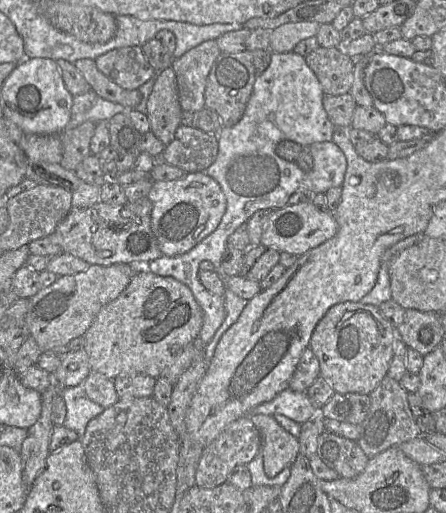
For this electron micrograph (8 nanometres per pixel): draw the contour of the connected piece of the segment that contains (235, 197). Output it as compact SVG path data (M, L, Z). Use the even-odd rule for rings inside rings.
M286 52L286 53L272 53L271 57L271 62L267 69L257 78L255 81L254 87L253 87L253 92L252 95L249 99L249 102L247 104L245 113L241 120L234 125L233 127L223 127L219 132L218 132L218 142L219 142L219 150L218 150L218 155L215 160L215 162L205 171L207 175L215 179L219 185L221 186L221 189L226 197L227 201L227 207L226 211L218 225L218 227L208 236L206 236L202 241L200 241L197 245L195 245L191 250L187 251L184 254L181 255L176 255L176 256L161 256L155 260L150 261L147 263L146 269L151 271L154 274L160 275L160 276L171 276L178 281L184 283L187 285L191 291L193 292L193 295L195 296L197 302L201 306L203 310L203 324L199 333L199 340L206 345L214 336L215 332L217 329L220 327L222 324L224 318L225 318L225 307L224 307L224 296L218 296L210 293L200 282L199 280L199 270L200 270L200 263L204 260L209 260L213 263L214 265L214 271L217 272L217 274L224 279L224 281L227 281L227 277L231 276L226 276L223 274L222 269L221 269L221 260L222 256L227 248L227 243L228 243L228 238L230 235L234 233L234 231L240 227L243 223L247 222L249 218L256 212L262 209L280 209L288 205L288 200L290 196L295 193L298 190L309 190L312 193L326 193L327 190L329 190L332 187L341 187L344 181L344 176L346 173L346 168L347 168L347 160L344 155L344 153L341 151L341 149L334 143L332 142L332 137L333 133L335 131L335 126L332 124L332 122L329 120L327 113L323 107L323 97L324 97L324 92L322 89L322 86L315 75L315 73L310 69L310 67L307 65L305 57L301 56L300 54L292 52ZM283 140L290 140L293 142L296 142L300 144L302 147L309 147L310 153L313 157L314 160L314 166L310 172L304 172L299 168L296 162L290 162L287 161L281 157L279 157L276 153L276 146L279 142Z

